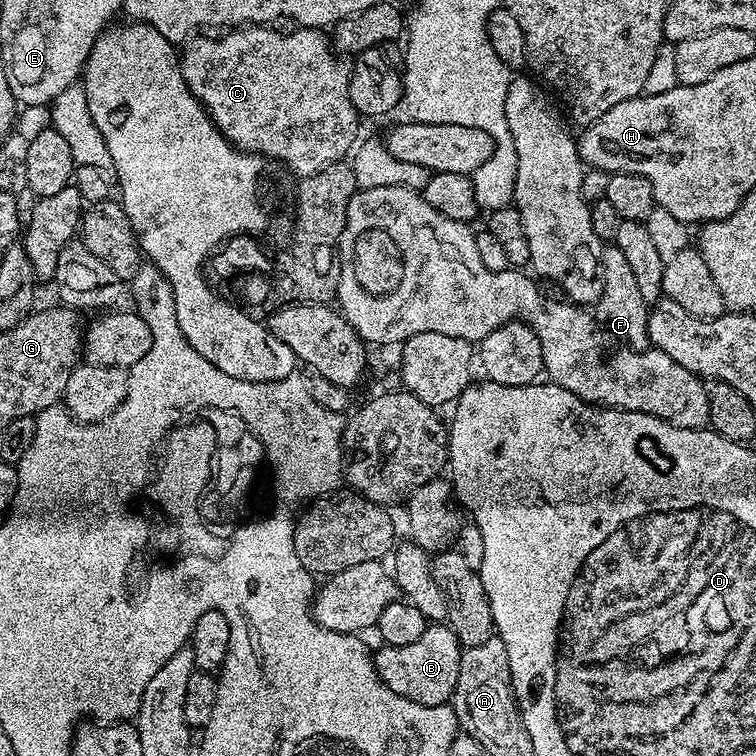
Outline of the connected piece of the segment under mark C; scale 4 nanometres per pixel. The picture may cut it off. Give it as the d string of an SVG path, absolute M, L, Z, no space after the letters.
M237 26L217 35L220 36L217 40L193 39L183 49L180 69L190 90L215 122L216 129L235 148L268 157L287 168L293 177L303 178L343 161L353 151L362 117L350 96L352 69L349 61L334 51L329 33L319 28L276 31L280 30L272 26Z

